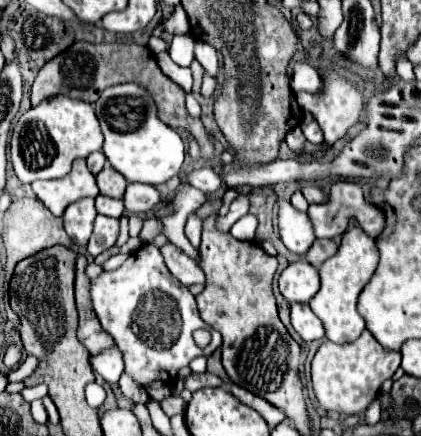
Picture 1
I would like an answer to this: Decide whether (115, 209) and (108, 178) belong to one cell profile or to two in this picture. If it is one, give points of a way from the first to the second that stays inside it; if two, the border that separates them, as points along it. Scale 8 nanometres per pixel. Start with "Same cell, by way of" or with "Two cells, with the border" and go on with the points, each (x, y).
Two cells, with the border (99, 195), (107, 196), (108, 198), (115, 198), (118, 200), (123, 199)

